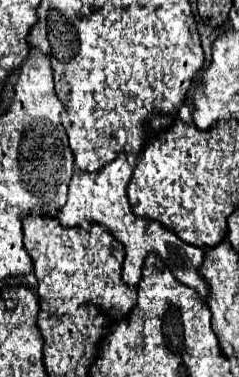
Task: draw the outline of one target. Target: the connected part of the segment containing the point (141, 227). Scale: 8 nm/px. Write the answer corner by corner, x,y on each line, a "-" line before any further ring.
119,153
111,163
107,163
101,173
75,173
69,185
69,201
61,213
59,223
63,227
89,227
89,225
101,225
105,227
117,241
125,245
125,261
123,261
123,281
131,287
137,287
141,279
141,269
145,263
145,257
149,253
155,253
165,267
175,275
177,281
183,285
189,285
199,293
203,303
209,299
209,285
199,273
205,261
205,251
199,247
193,247
189,243
183,243
173,231
165,229
163,225
149,221
149,219
139,219
133,217
129,199
127,199
127,185
131,181
133,167
127,161
125,153

